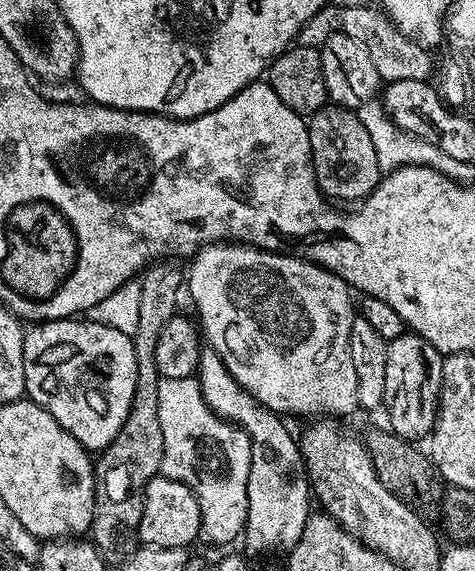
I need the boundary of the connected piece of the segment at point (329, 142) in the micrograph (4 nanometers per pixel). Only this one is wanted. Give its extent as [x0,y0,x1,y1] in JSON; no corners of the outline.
[306,104,383,202]

